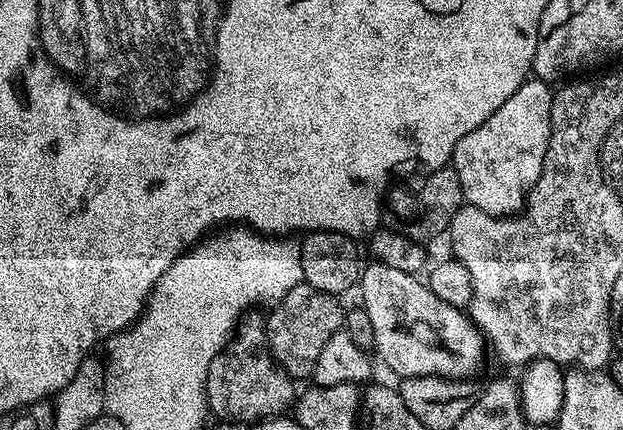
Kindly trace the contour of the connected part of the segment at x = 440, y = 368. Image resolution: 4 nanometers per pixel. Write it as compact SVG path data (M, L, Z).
M371 260L368 263L367 267L362 267L358 275L357 290L363 293L361 309L369 312L375 341L373 350L374 353L379 353L380 360L393 373L399 374L400 379L430 374L436 374L438 378L470 379L471 373L478 368L479 361L483 358L483 346L485 350L485 339L470 317L460 307L437 300L437 296L433 296L431 290L428 290L416 275L397 272L384 262Z

